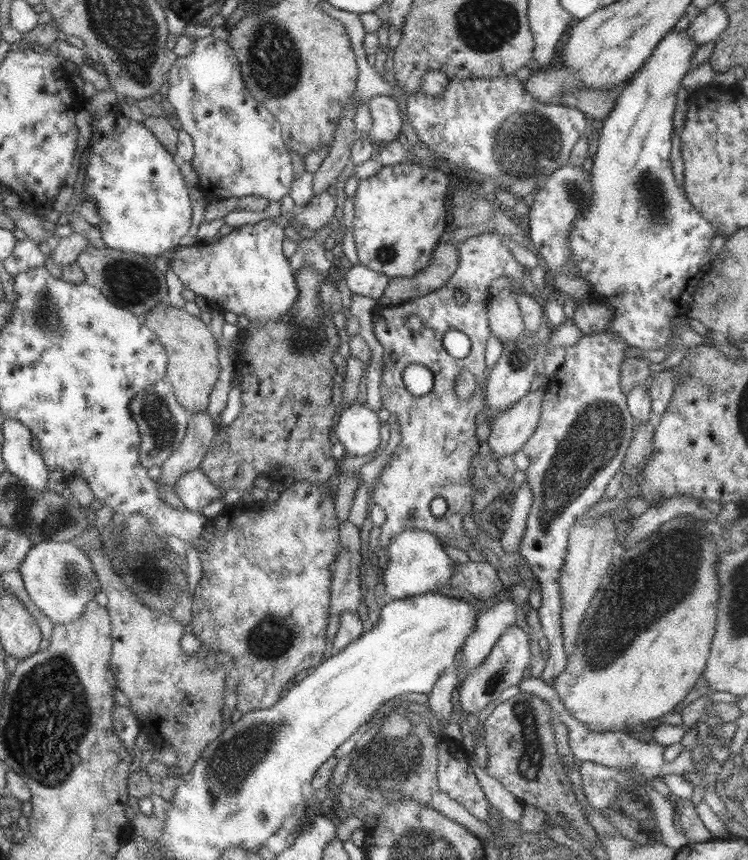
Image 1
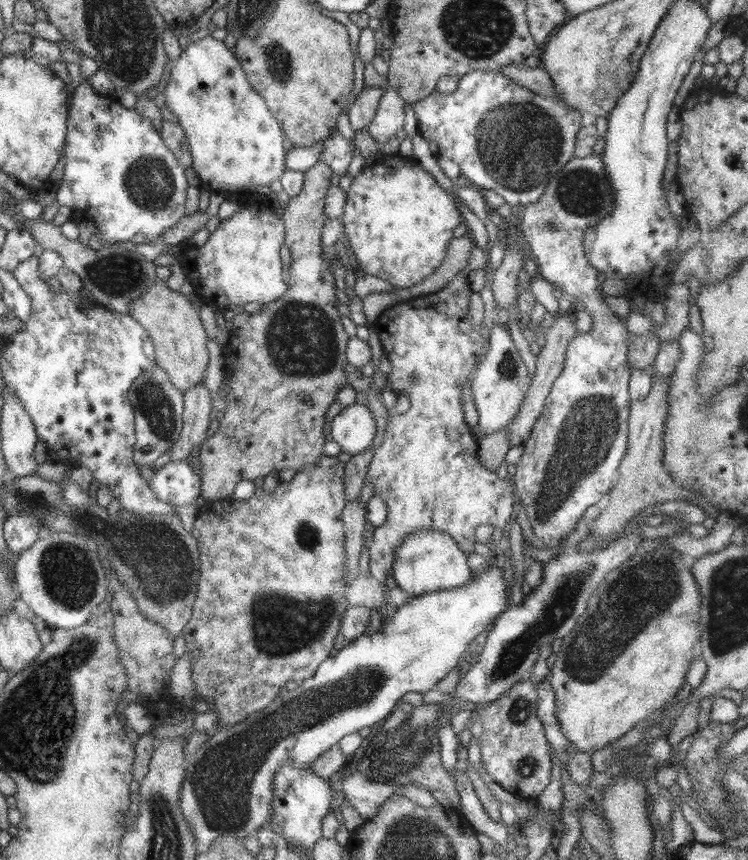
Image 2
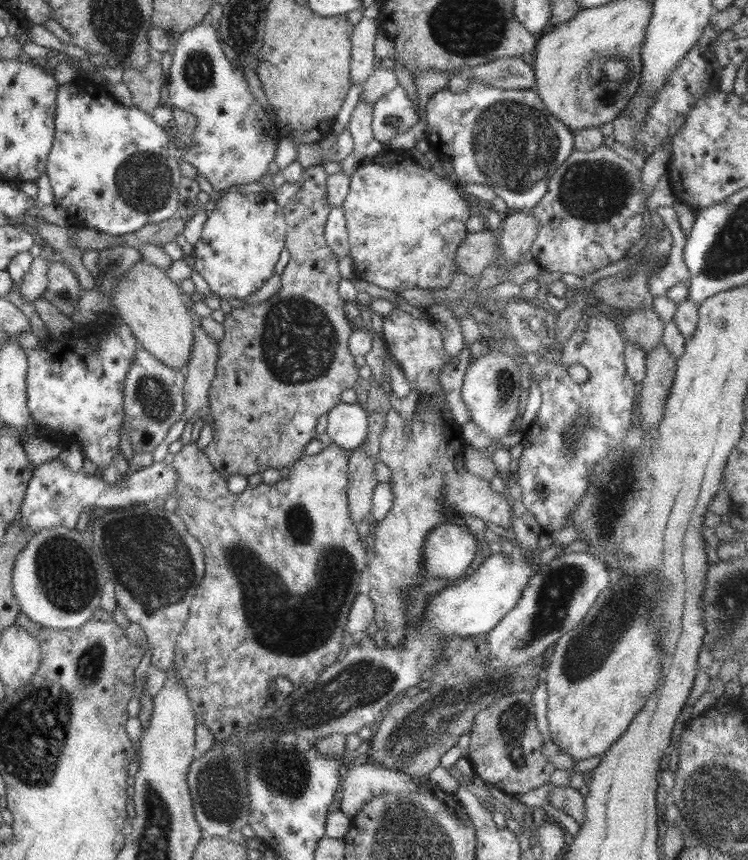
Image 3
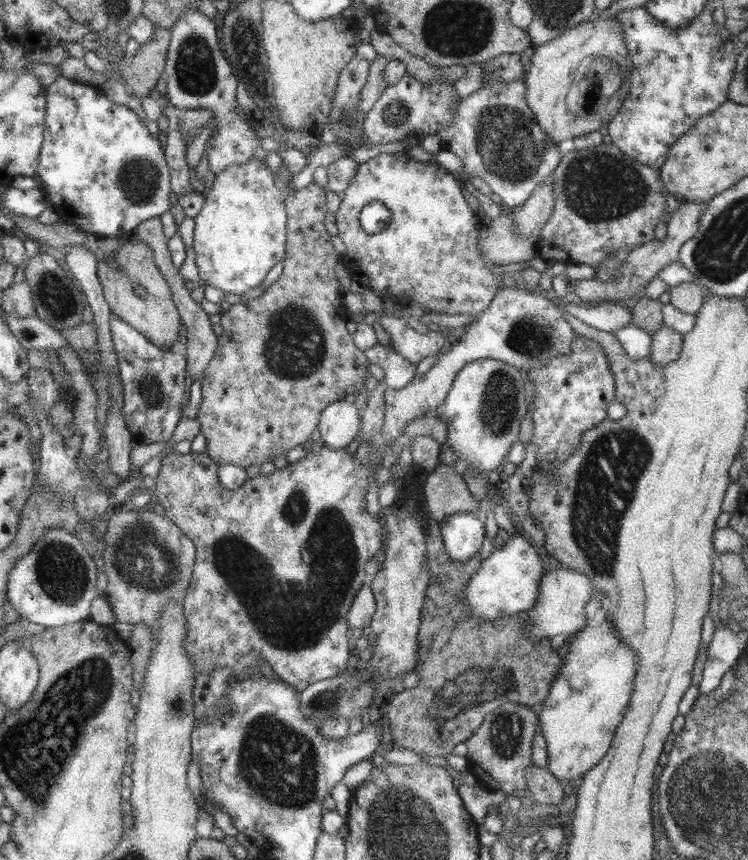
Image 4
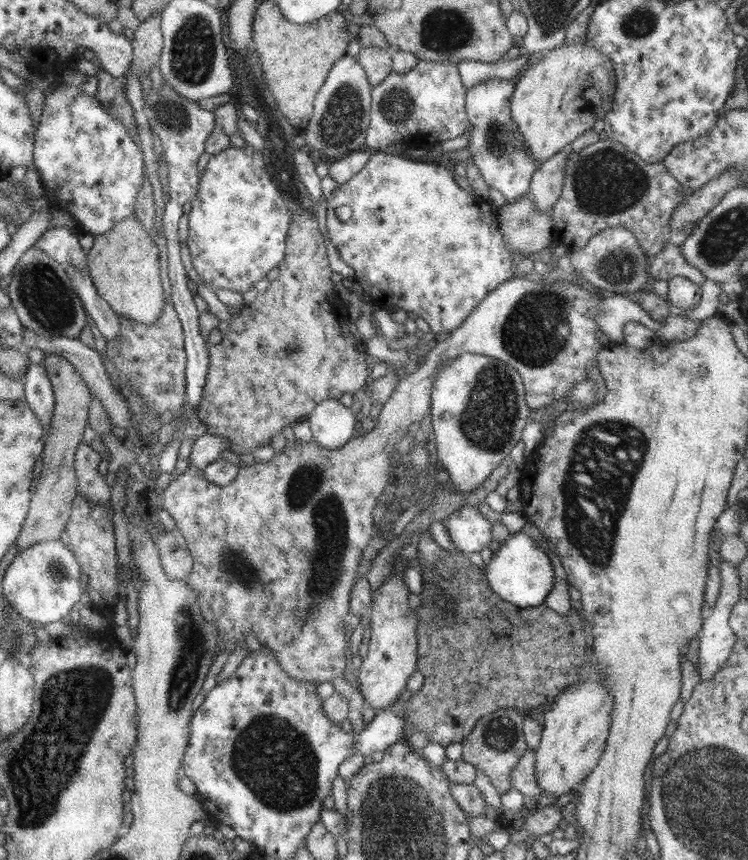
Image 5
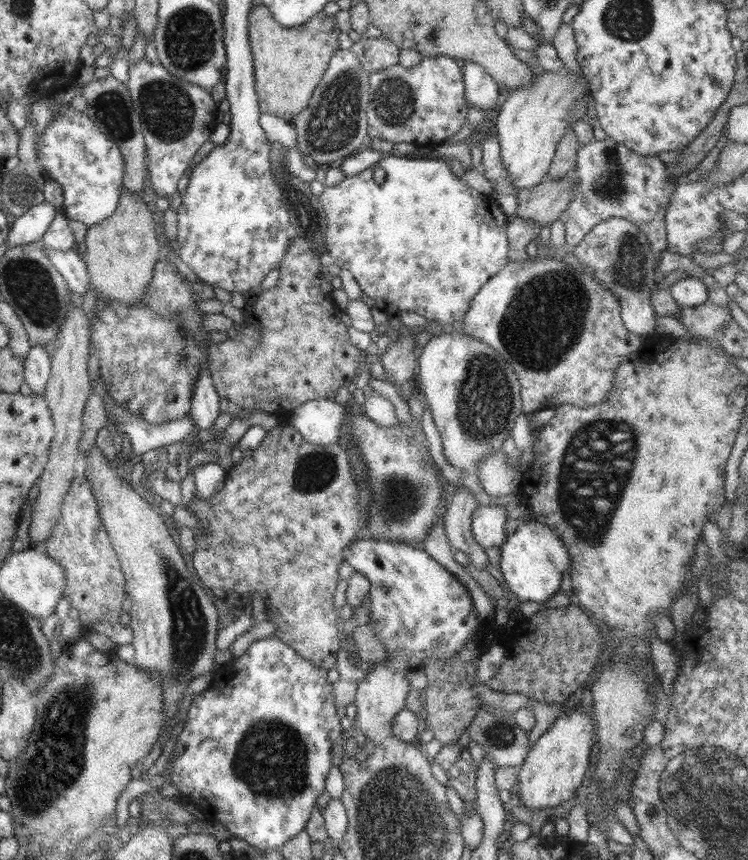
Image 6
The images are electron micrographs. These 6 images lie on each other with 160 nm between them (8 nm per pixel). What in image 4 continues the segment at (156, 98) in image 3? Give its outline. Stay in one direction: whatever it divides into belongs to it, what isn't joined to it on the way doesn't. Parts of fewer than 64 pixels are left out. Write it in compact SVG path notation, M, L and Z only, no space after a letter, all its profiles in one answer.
M156 29L151 41L141 43L140 50L131 59L124 58L118 63L117 72L136 97L150 96L150 91L164 75L170 35L169 29Z

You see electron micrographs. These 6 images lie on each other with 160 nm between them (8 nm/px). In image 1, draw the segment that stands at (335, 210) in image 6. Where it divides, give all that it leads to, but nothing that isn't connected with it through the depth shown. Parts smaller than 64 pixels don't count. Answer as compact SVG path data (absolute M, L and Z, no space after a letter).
M402 163L383 166L374 176L359 180L354 196L353 220L358 263L389 278L414 276L414 273L428 268L438 239L450 229L449 182L446 176L447 172L438 168Z

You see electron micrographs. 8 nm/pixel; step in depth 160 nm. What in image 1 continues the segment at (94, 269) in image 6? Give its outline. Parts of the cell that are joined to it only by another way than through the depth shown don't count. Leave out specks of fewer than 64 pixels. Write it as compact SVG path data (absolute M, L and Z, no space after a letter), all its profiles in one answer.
M168 303L159 304L157 307L152 307L142 319L145 325L156 333L159 337L162 346L165 348L167 354L167 369L166 380L174 387L175 397L177 402L186 408L190 414L196 412L208 412L210 406L210 392L212 392L214 383L218 380L220 372L218 352L219 347L216 339L212 335L210 325L205 324L200 317L194 316L185 309L179 309Z

